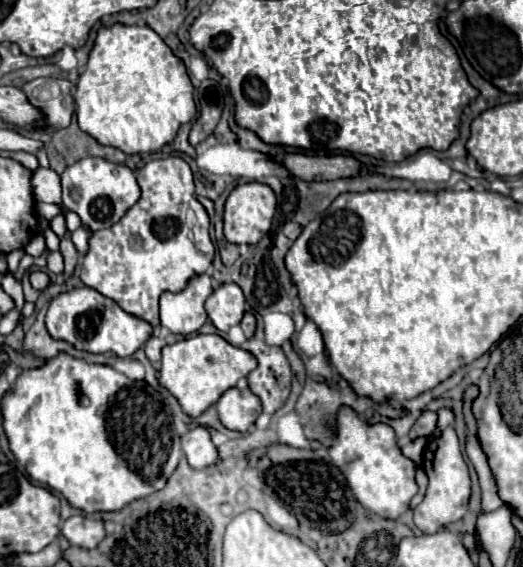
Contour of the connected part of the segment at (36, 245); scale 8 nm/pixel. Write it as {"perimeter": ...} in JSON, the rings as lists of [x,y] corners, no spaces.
{"perimeter":[[[36,234],[36,236],[34,236],[34,238],[24,246],[24,252],[30,254],[30,256],[34,256],[34,258],[38,258],[44,250],[46,250],[46,244],[44,244],[42,234]]]}

